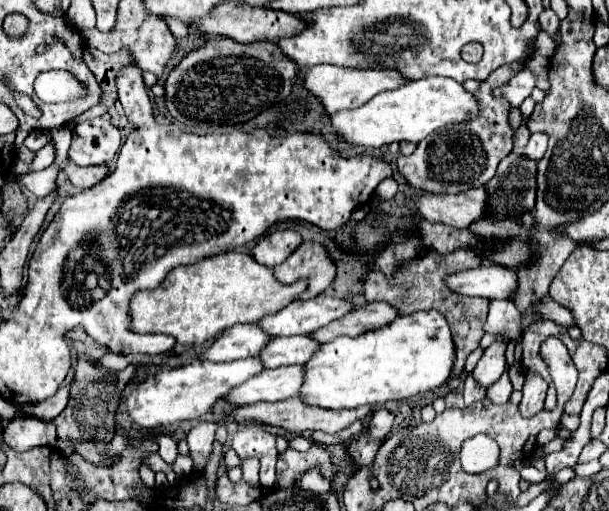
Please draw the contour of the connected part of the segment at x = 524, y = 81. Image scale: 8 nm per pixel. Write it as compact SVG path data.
M525 67L511 79L508 85L496 88L493 93L506 97L512 106L519 107L525 98L531 95L535 83L536 77Z

